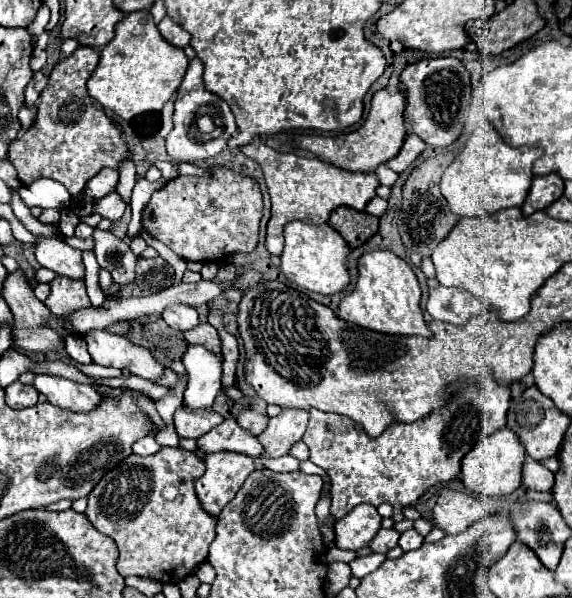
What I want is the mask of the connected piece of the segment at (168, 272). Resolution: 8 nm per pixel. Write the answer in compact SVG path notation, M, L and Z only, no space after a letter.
M160 256L156 258L138 258L136 280L144 292L160 292L170 288L176 282L174 268Z

